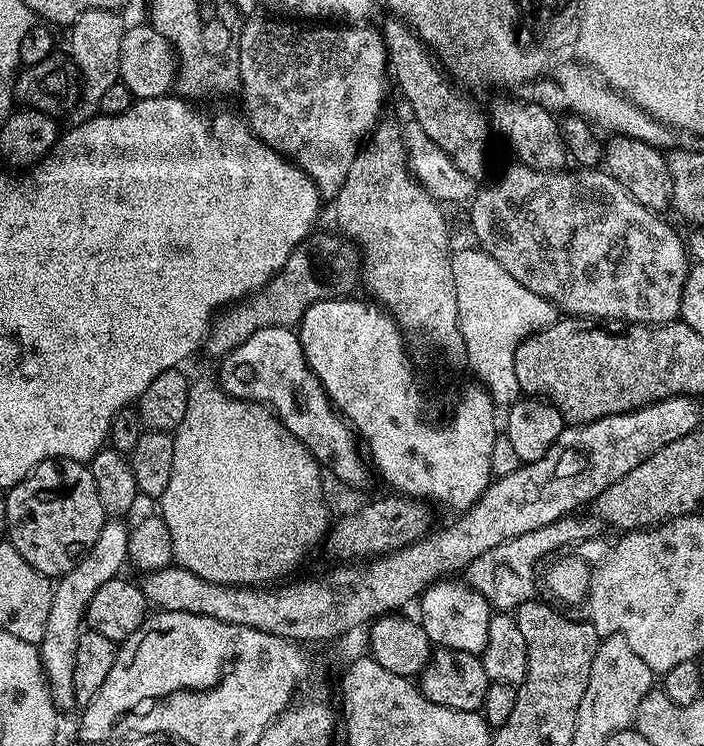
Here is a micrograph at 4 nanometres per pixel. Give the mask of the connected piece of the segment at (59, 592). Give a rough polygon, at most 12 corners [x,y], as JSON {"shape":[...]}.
{"shape":[[107,519],[52,589],[39,644],[57,709],[74,708],[74,659],[90,598],[127,563]]}

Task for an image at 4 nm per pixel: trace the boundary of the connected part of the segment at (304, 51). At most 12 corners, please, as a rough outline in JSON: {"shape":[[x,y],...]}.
{"shape":[[368,26],[240,29],[246,119],[334,198],[381,119]]}

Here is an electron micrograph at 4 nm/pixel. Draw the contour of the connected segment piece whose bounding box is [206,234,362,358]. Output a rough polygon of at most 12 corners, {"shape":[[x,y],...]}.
{"shape":[[313,234],[263,289],[208,329],[223,358],[263,328],[292,328],[314,302],[362,284],[360,249]]}

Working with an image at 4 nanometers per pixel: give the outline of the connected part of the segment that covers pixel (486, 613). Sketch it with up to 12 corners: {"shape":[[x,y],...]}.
{"shape":[[460,578],[419,597],[433,645],[479,654],[491,604]]}

